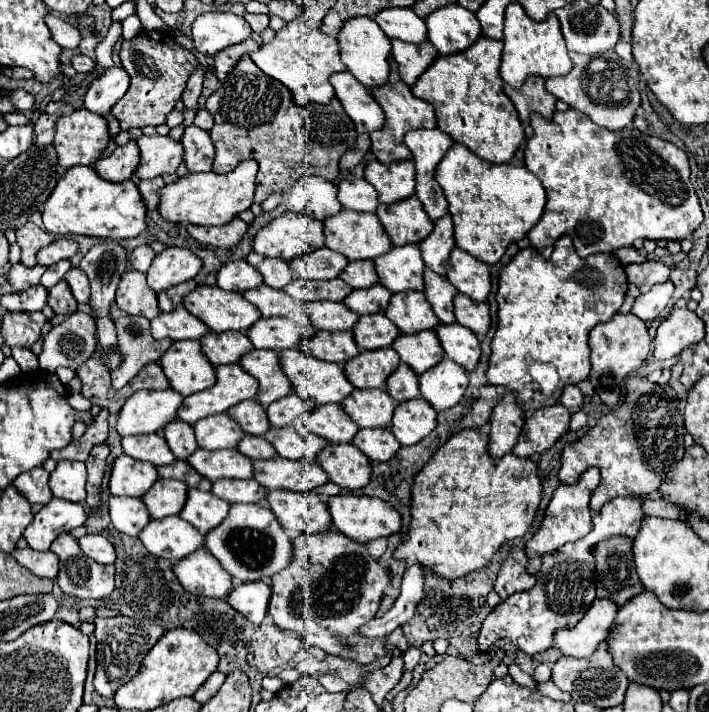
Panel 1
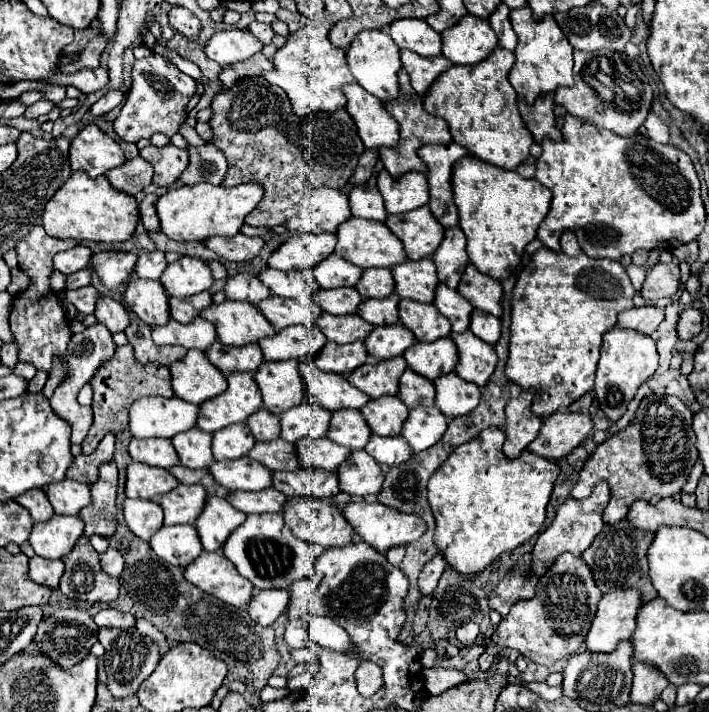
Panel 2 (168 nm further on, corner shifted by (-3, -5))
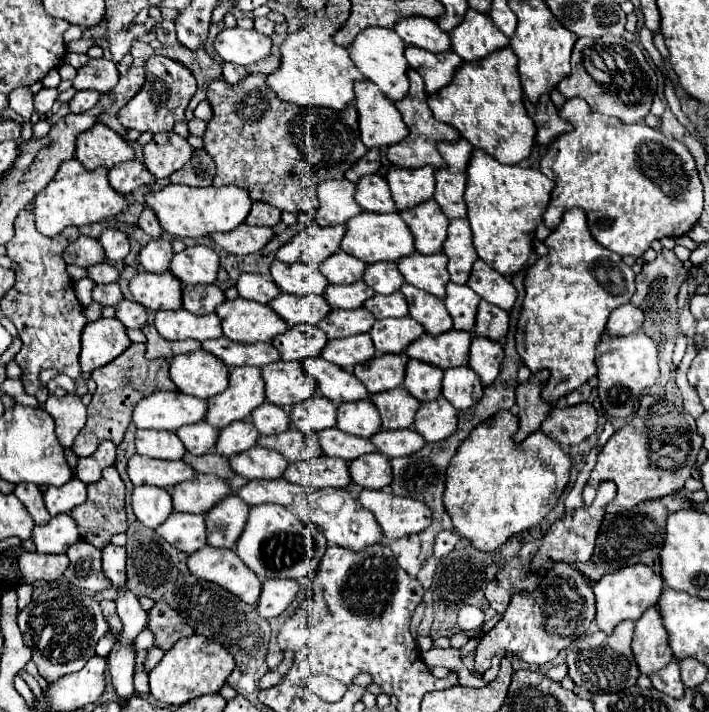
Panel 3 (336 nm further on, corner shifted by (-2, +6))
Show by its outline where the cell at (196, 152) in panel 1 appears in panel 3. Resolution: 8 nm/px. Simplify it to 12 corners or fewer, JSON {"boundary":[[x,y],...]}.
{"boundary":[[204,148],[170,178],[176,184],[210,186],[216,170]]}

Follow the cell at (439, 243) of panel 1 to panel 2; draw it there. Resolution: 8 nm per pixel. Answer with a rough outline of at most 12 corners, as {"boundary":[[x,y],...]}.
{"boundary":[[445,229],[431,257],[439,281],[457,289],[469,265],[465,233]]}

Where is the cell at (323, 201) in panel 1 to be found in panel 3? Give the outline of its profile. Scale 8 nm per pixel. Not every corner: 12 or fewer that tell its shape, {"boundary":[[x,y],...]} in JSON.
{"boundary":[[324,180],[318,186],[320,226],[346,224],[360,212],[356,184]]}

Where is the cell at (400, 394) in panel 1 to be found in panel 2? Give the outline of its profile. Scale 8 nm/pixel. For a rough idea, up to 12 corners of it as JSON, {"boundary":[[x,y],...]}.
{"boundary":[[407,369],[399,397],[409,409],[433,405],[433,381]]}

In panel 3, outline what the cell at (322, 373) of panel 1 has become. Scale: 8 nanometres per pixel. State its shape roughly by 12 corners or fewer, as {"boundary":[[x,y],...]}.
{"boundary":[[308,358],[304,370],[316,378],[320,394],[342,404],[368,398],[352,372]]}

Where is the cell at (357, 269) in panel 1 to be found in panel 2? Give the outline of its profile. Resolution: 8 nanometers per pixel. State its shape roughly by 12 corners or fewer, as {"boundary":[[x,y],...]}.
{"boundary":[[363,271],[355,287],[363,299],[393,295],[389,271]]}

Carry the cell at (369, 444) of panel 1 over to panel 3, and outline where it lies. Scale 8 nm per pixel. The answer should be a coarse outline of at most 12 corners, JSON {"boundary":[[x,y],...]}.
{"boundary":[[380,430],[370,442],[388,458],[424,446],[416,430]]}

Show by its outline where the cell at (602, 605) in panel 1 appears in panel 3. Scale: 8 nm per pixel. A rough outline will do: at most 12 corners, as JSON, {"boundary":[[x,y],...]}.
{"boundary":[[638,564],[594,584],[608,636],[656,604],[664,582]]}

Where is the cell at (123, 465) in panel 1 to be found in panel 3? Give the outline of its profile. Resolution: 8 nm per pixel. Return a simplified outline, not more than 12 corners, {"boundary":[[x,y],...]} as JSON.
{"boundary":[[134,454],[128,476],[134,486],[170,488],[194,470],[182,460]]}

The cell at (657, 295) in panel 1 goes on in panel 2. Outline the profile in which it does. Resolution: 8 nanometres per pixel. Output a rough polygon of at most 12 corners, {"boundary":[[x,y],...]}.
{"boundary":[[655,305],[633,307],[617,317],[617,327],[651,335],[663,319]]}

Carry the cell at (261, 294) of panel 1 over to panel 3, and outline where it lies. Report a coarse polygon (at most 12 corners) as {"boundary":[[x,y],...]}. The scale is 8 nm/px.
{"boundary":[[280,292],[270,308],[290,326],[316,326],[330,310],[324,296]]}

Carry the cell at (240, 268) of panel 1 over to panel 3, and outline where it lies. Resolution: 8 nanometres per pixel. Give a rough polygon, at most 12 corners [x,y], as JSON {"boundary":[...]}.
{"boundary":[[240,274],[236,288],[242,298],[264,302],[280,294],[260,274]]}

